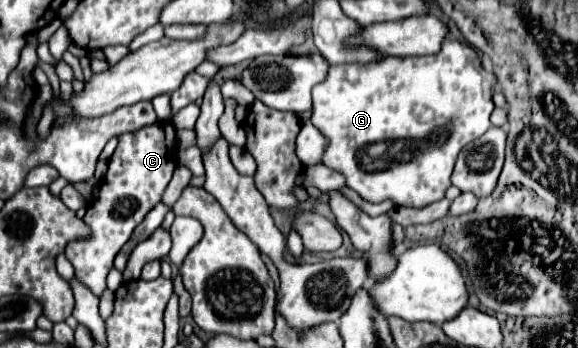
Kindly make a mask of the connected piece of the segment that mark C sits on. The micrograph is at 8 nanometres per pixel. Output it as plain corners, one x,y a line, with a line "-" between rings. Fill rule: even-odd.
157,123
149,129
119,137
119,145
109,161
109,171
99,187
99,199
87,207
83,217
83,221
91,227
91,237
89,241
73,241
65,249
67,259
75,267
75,279
93,291
93,295
101,297
107,289
105,277
113,269
115,255
129,241
133,229
161,201
161,195
177,167
175,151
175,129
171,123

